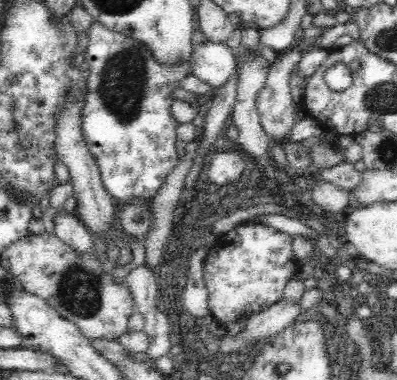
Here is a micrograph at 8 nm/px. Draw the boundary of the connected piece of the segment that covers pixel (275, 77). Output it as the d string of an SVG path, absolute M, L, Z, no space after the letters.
M303 45L292 46L280 54L280 56L272 62L265 86L257 95L257 110L259 111L262 130L269 135L269 139L277 141L277 143L281 145L287 141L291 129L294 127L296 121L298 121L298 119L296 119L296 113L298 109L300 109L300 103L295 103L290 94L290 78L295 66L300 62L306 50Z

